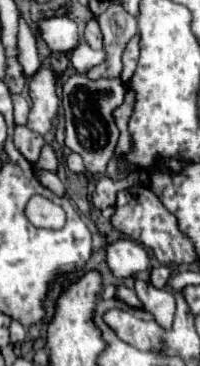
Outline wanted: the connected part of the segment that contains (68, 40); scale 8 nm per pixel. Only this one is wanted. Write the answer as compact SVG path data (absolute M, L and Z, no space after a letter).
M47 19L39 25L41 37L57 53L69 53L79 45L79 27L73 19Z

